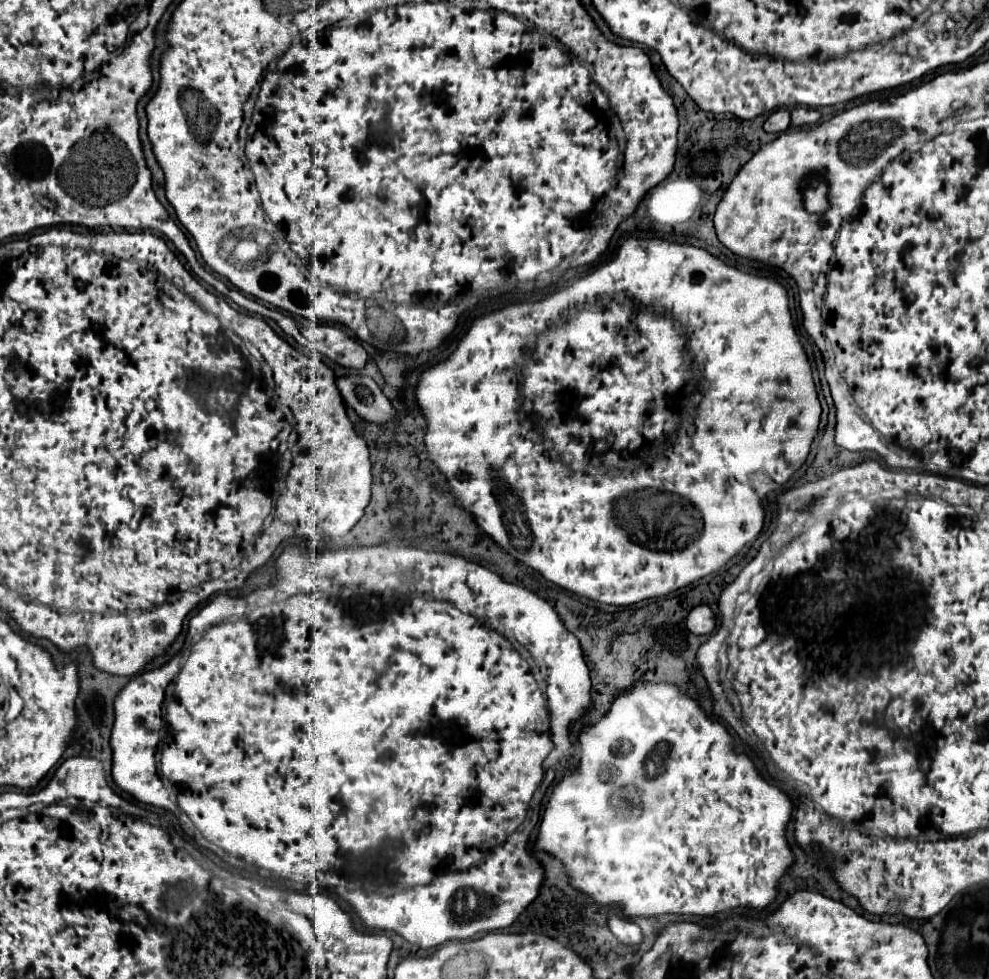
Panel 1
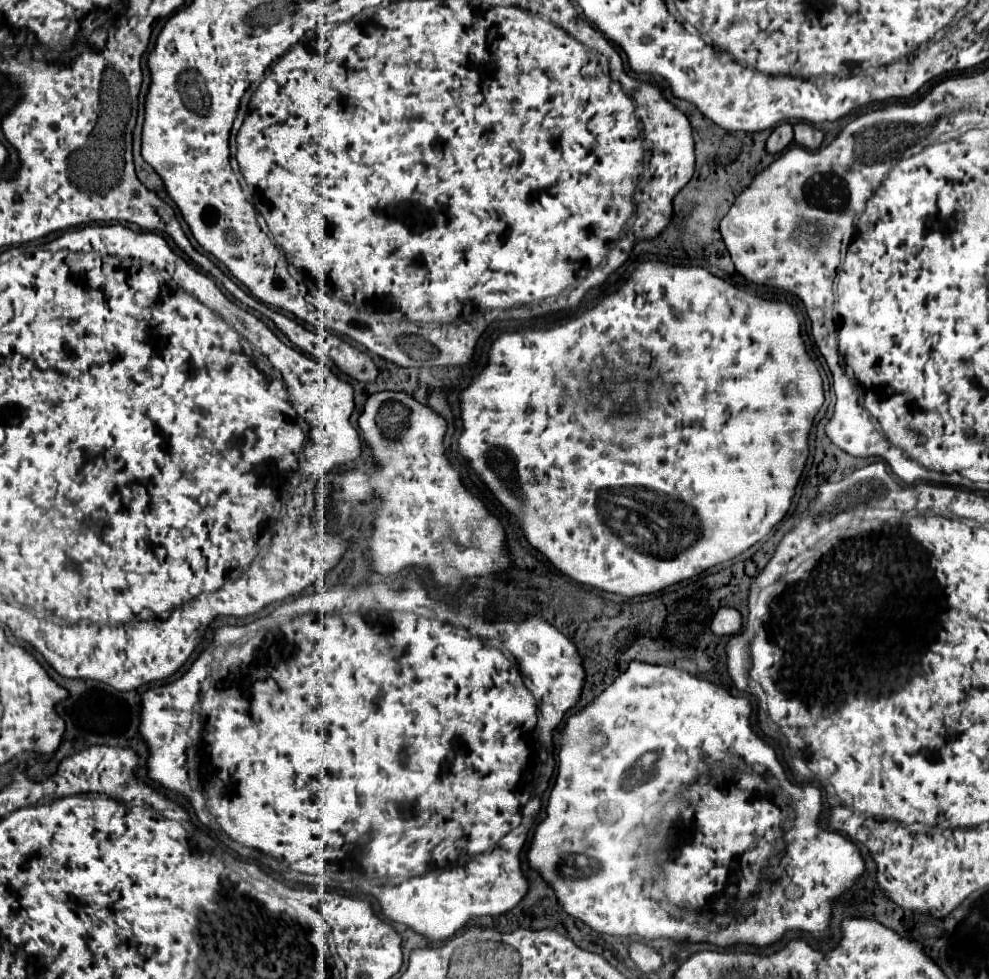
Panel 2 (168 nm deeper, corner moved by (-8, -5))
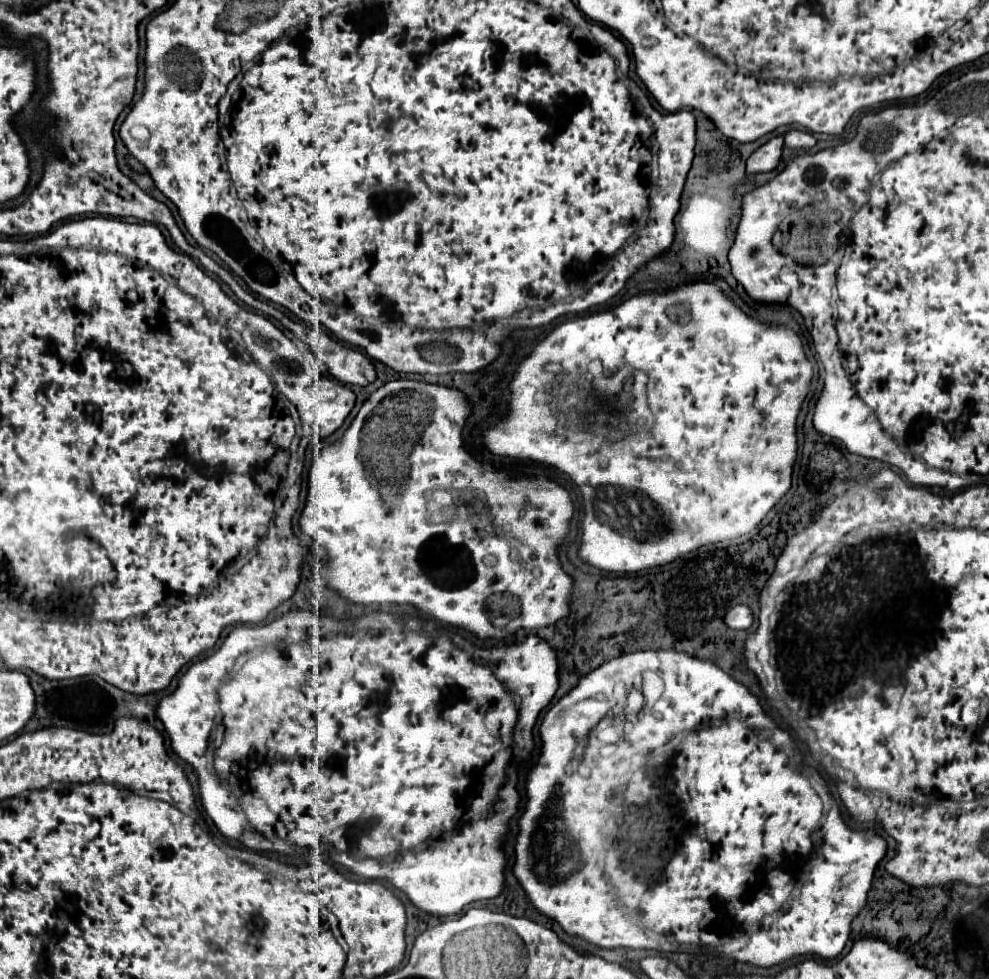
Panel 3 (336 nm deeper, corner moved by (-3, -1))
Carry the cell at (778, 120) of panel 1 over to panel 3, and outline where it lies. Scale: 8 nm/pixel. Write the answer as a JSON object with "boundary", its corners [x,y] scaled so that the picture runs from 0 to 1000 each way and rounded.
{"boundary":[[[791,139],[781,141],[779,145],[775,145],[772,149],[768,149],[754,165],[754,178],[770,178],[770,176],[781,176],[787,165],[789,165],[789,157],[791,157]]]}

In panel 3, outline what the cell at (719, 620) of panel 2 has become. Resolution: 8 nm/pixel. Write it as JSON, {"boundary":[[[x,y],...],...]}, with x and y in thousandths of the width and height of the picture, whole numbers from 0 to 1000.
{"boundary":[[[742,619],[738,625],[734,625],[732,635],[742,644],[756,644],[762,637],[762,627],[756,619]]]}

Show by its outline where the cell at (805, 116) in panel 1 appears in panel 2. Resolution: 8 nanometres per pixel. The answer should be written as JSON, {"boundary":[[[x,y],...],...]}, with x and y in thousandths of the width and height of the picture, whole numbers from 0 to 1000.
{"boundary":[[[808,125],[802,129],[802,133],[804,133],[804,145],[814,151],[828,151],[832,145],[832,133],[828,129]]]}

